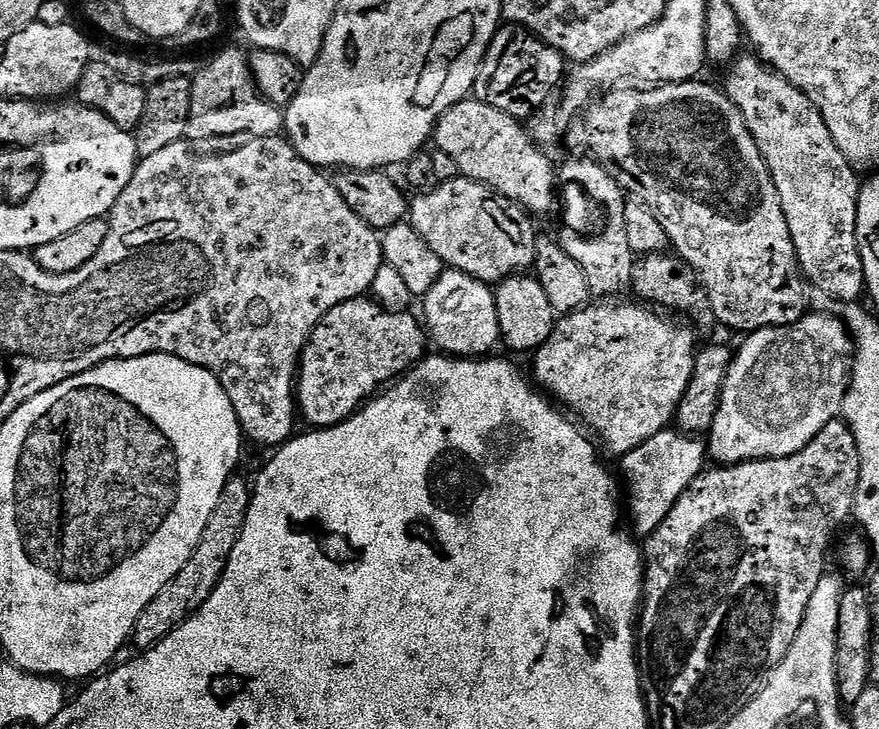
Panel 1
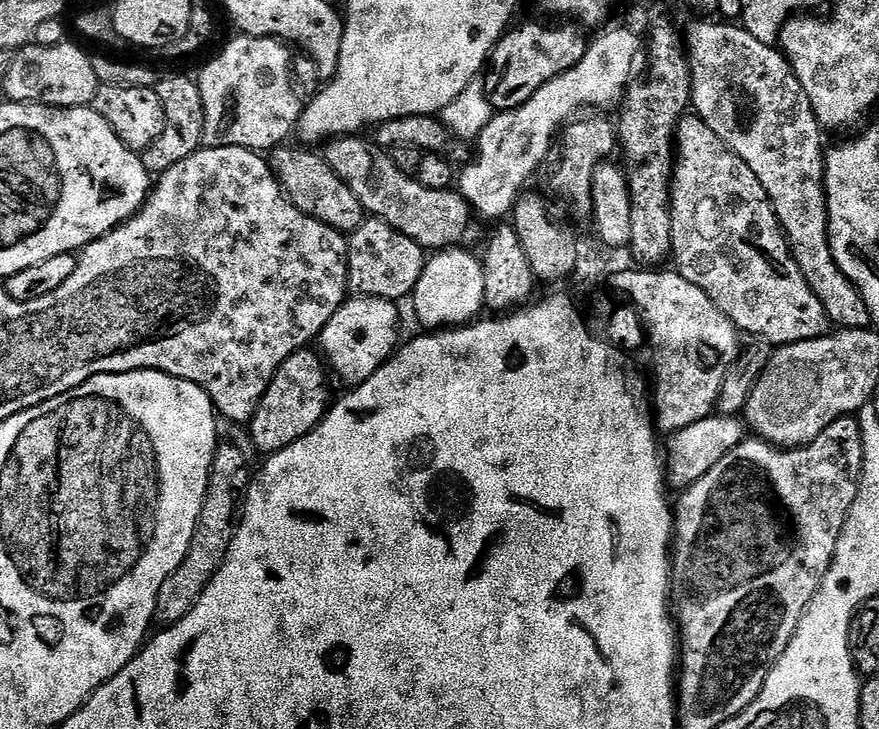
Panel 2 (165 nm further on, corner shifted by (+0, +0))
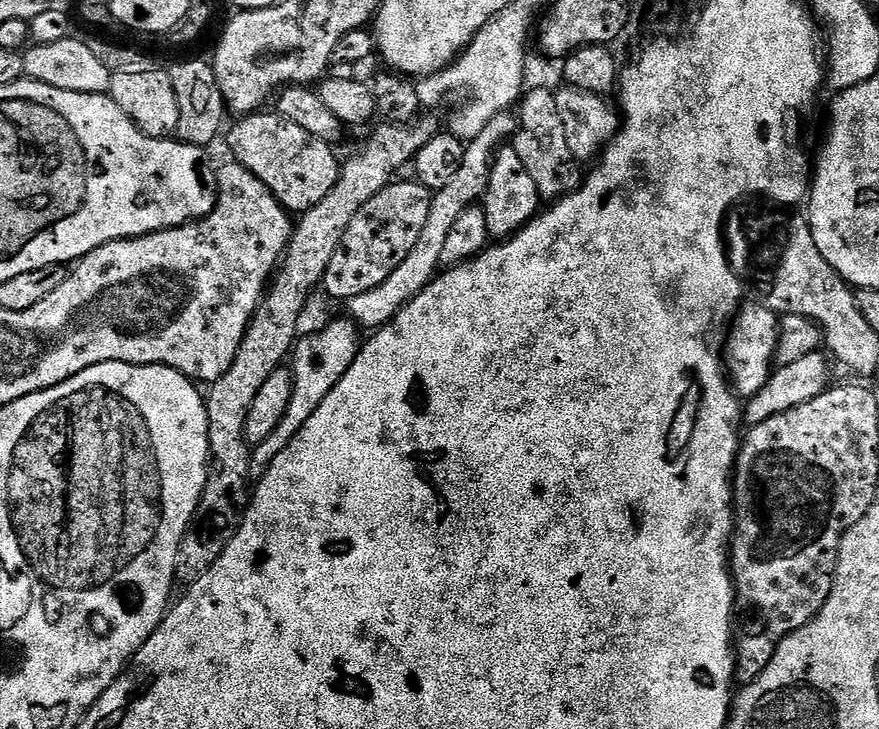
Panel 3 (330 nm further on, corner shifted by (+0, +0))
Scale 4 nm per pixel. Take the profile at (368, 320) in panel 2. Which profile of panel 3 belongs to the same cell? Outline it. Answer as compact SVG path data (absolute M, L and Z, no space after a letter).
M343 319L330 321L321 332L316 332L305 340L304 337L297 339L290 356L290 370L293 374L292 397L286 408L286 414L282 416L282 422L272 431L270 438L266 438L251 449L253 473L263 474L270 466L270 462L274 462L274 458L278 458L278 454L282 454L282 450L290 446L298 430L302 430L302 426L310 422L310 414L314 414L314 410L322 406L326 394L330 394L330 390L334 390L334 386L342 382L346 370L350 370L354 358L360 353L361 329L355 320Z

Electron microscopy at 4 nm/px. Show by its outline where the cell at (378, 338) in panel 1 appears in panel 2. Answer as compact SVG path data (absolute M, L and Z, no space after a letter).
M301 350L286 358L286 362L276 371L266 394L261 398L256 415L251 417L250 432L261 453L278 452L298 438L302 438L330 407L328 376L324 373L325 361L319 351L317 353L308 351L312 350Z

